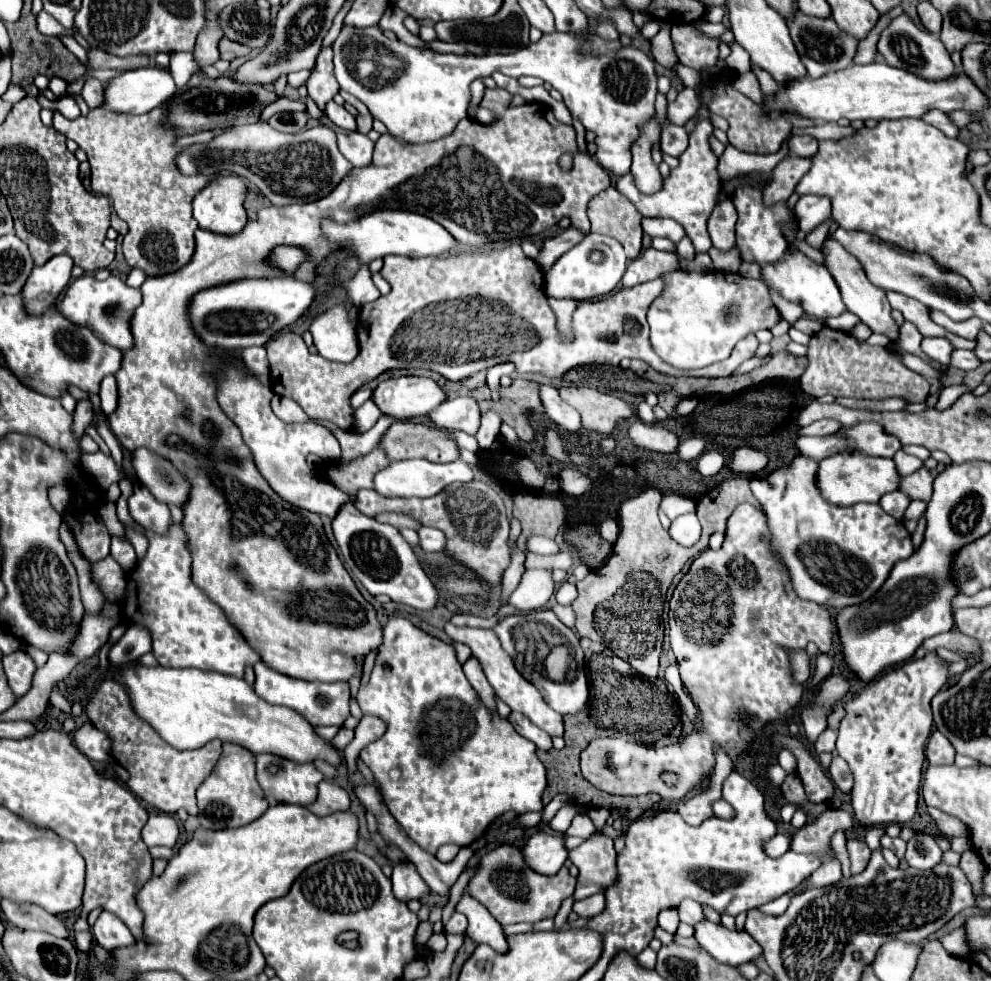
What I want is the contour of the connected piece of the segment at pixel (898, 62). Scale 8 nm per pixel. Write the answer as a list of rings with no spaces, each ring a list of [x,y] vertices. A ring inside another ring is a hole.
[[[901,13],[899,17],[891,19],[891,23],[881,31],[879,41],[877,41],[877,51],[883,57],[883,61],[891,67],[905,69],[909,73],[915,73],[919,77],[937,81],[937,79],[947,79],[957,73],[957,67],[949,59],[947,49],[943,47],[941,39],[933,33],[927,33],[927,29],[917,27],[909,15]]]

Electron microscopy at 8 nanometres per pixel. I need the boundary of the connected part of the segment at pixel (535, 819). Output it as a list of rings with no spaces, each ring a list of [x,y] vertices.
[[[537,811],[537,813],[526,813],[517,817],[517,821],[521,823],[521,828],[537,827],[541,823],[541,817],[543,817],[543,811]]]

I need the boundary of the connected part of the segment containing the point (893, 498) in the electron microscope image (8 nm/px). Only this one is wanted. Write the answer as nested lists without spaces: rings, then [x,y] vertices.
[[[903,491],[887,493],[887,495],[883,495],[881,501],[879,501],[879,505],[883,507],[883,511],[889,513],[891,517],[895,517],[895,519],[903,519],[905,509],[909,507],[909,503],[911,503],[911,499],[909,499]]]

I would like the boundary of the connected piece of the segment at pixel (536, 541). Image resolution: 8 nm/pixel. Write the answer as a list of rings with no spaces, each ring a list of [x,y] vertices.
[[[531,535],[527,537],[527,551],[537,555],[551,555],[557,553],[559,547],[553,539],[547,539],[543,535]]]

